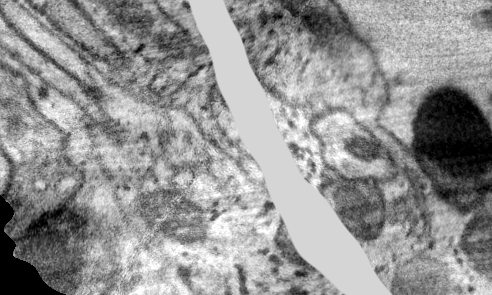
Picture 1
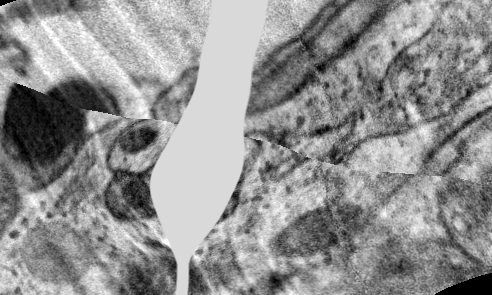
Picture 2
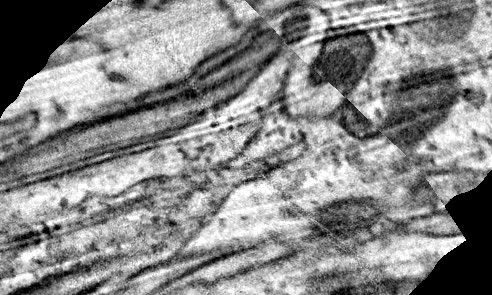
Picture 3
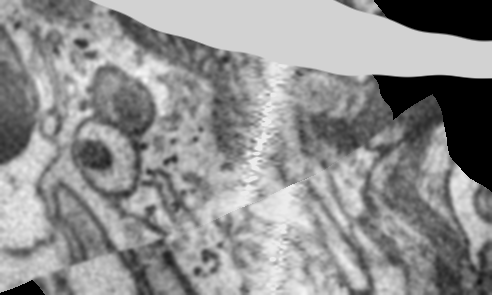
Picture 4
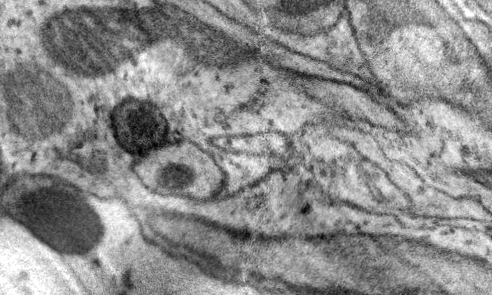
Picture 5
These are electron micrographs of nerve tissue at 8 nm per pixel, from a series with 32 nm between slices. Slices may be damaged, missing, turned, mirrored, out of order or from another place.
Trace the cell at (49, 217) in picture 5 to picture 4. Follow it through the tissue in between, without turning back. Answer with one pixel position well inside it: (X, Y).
(0, 101)

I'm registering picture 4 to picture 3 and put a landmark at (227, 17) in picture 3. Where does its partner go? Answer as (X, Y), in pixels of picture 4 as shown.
(45, 246)

